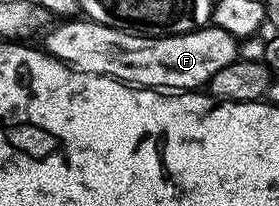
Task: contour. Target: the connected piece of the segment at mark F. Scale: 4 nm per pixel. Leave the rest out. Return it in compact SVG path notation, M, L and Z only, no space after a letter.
M71 17L66 21L56 22L46 32L47 44L45 50L54 59L68 63L77 71L88 71L98 75L108 75L122 83L129 83L137 87L152 89L199 89L211 80L213 73L225 69L235 59L240 58L240 44L225 29L217 29L214 25L190 31L184 35L154 36L150 33L132 33L121 27L110 27L104 23L95 23L86 17Z

